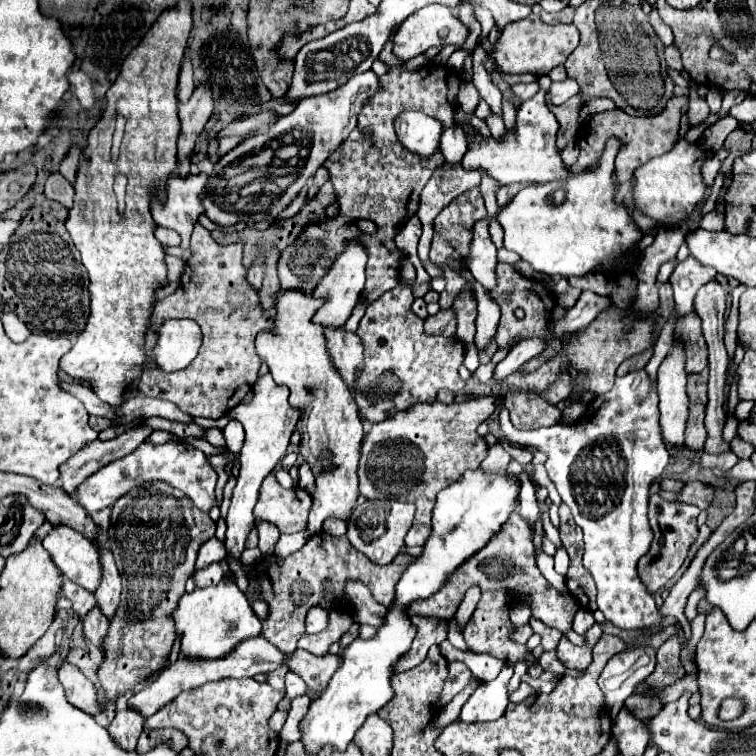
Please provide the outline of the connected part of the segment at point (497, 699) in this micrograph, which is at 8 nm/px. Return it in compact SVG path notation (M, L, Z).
M502 668L496 680L484 682L464 704L460 712L462 722L488 722L488 720L498 720L500 716L504 716L506 706L510 704L508 692L506 692L506 684L510 678L512 676L506 674Z

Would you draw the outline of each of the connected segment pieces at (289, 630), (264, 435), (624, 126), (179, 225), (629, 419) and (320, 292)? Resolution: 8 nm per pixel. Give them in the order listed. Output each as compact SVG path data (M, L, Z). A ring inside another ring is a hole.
M318 532L298 552L290 554L284 560L282 558L258 560L256 566L252 568L252 582L246 590L246 596L254 600L254 596L260 594L260 600L266 602L268 606L270 614L266 620L262 620L262 636L270 644L274 644L280 652L292 654L296 650L298 636L304 634L304 620L308 610L316 606L316 602L322 598L322 580L330 578L330 582L334 584L338 608L344 606L344 610L350 610L346 596L342 596L342 584L346 584L346 580L364 582L372 590L374 600L386 606L390 604L390 600L394 600L394 584L400 580L402 572L406 570L406 564L410 564L410 556L400 552L394 562L378 566L370 562L362 552L358 552L348 542L346 536L336 538L326 532Z
M272 374L260 376L256 380L254 388L252 388L252 392L254 392L254 396L252 396L252 400L248 404L238 404L234 410L230 410L228 414L220 419L194 418L194 422L203 428L216 427L221 430L224 429L229 421L238 420L244 426L244 432L246 432L246 440L244 440L244 446L240 450L242 468L240 468L240 476L238 476L238 482L236 482L236 488L234 488L232 504L230 504L230 510L228 510L228 518L226 518L226 524L228 524L226 548L228 548L228 554L232 554L234 558L240 558L240 554L244 550L246 536L248 536L250 528L254 526L252 510L254 510L254 506L258 502L260 484L272 472L276 462L282 460L282 456L286 454L286 448L290 444L290 436L294 434L296 422L300 418L300 412L296 408L292 408L290 402L288 402L288 396L290 396L288 386L276 384L272 380Z
M674 96L668 100L666 110L658 116L652 116L652 118L634 118L634 116L626 116L620 110L608 110L608 112L596 114L588 124L582 126L588 130L586 130L586 134L580 136L580 142L578 142L580 154L578 154L578 160L572 166L568 166L568 172L576 174L576 172L582 172L584 168L588 168L590 164L594 164L594 160L598 160L598 154L602 154L606 140L610 136L614 136L614 138L620 138L624 142L622 152L616 158L616 182L618 184L628 182L636 168L640 168L642 164L646 164L648 160L652 160L656 156L666 154L674 146L674 142L678 138L678 128L680 128L680 108L684 104L688 104L688 98Z
M200 172L198 176L188 176L182 180L174 174L170 178L170 192L166 204L154 206L154 220L158 226L176 230L182 238L180 247L187 249L190 243L190 234L194 230L194 224L204 214L202 196L206 190L208 175Z
M644 370L628 372L626 376L616 378L612 390L594 398L588 404L586 412L582 414L582 420L576 420L572 426L554 424L550 428L518 430L510 422L504 399L499 400L498 404L500 407L499 423L504 436L512 444L536 446L540 452L548 454L548 460L546 460L548 476L554 482L562 502L572 510L574 522L584 532L584 568L592 574L596 582L596 588L598 588L596 602L598 602L600 612L606 616L606 620L622 630L648 628L650 624L674 626L672 618L658 616L654 596L646 590L646 586L640 582L638 572L636 572L638 560L648 552L650 542L652 542L652 530L650 530L648 516L646 516L650 486L658 476L664 474L664 468L668 466L668 458L670 458L660 436L656 382Z
M352 240L344 252L336 258L334 266L326 272L326 276L322 278L322 282L316 286L316 290L312 292L316 298L324 298L324 306L320 306L320 310L314 314L314 322L322 324L322 326L332 326L332 328L340 328L346 324L346 320L350 318L360 292L364 290L364 282L366 282L366 274L364 274L364 266L366 266L366 252L362 248L362 244L358 240Z

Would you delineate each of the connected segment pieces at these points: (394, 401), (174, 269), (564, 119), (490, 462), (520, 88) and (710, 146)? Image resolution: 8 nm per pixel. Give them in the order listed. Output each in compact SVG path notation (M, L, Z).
M400 284L374 300L374 304L366 308L358 326L358 336L364 344L366 372L362 372L362 380L358 380L356 404L360 408L360 416L368 422L386 420L386 416L392 416L410 404L430 404L442 388L454 392L464 388L464 380L458 374L466 356L464 342L426 334L424 320L412 312L412 302L414 296L410 288Z
M168 256L166 258L166 264L168 264L168 276L170 276L170 284L166 288L162 288L162 292L158 292L158 300L162 296L168 296L170 292L174 292L174 288L178 288L178 278L182 276L182 270L184 270L184 262L176 256Z
M572 96L568 102L564 102L562 106L552 106L552 112L560 124L558 128L558 134L556 134L556 148L558 152L570 142L574 140L576 136L576 130L580 128L580 122L578 122L578 110L580 110L582 102L580 102L580 96Z
M496 442L490 450L488 450L488 456L486 460L482 462L482 468L490 468L490 470L500 470L500 468L506 468L508 462L510 462L510 454L502 448L500 442Z
M532 82L532 84L512 84L510 90L514 94L518 94L520 100L526 100L526 98L534 96L534 92L538 92L538 82Z
M726 116L726 118L722 118L718 124L714 124L714 126L710 126L704 134L702 134L702 146L708 150L708 152L716 152L722 144L724 144L724 140L726 140L726 136L732 132L732 130L738 130L738 128L742 128L742 122L738 122L736 118L732 118L732 116Z

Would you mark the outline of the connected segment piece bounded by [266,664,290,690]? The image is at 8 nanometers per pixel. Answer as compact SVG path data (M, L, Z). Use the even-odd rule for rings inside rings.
M280 664L280 668L276 668L274 672L268 672L266 674L266 682L272 686L272 688L278 688L278 690L284 690L284 676L290 668L286 664Z

